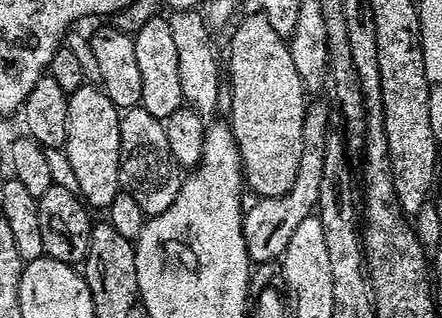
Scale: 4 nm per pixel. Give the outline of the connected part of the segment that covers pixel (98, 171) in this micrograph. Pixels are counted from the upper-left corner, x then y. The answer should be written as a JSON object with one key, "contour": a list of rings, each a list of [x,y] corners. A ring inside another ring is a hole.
{"contour":[[[85,86],[68,98],[66,142],[62,149],[68,155],[68,168],[76,179],[75,187],[85,205],[107,210],[120,186],[120,117],[121,109],[110,102],[103,87]],[[80,187],[80,188],[79,188]],[[93,204],[93,205],[92,205]]]}

